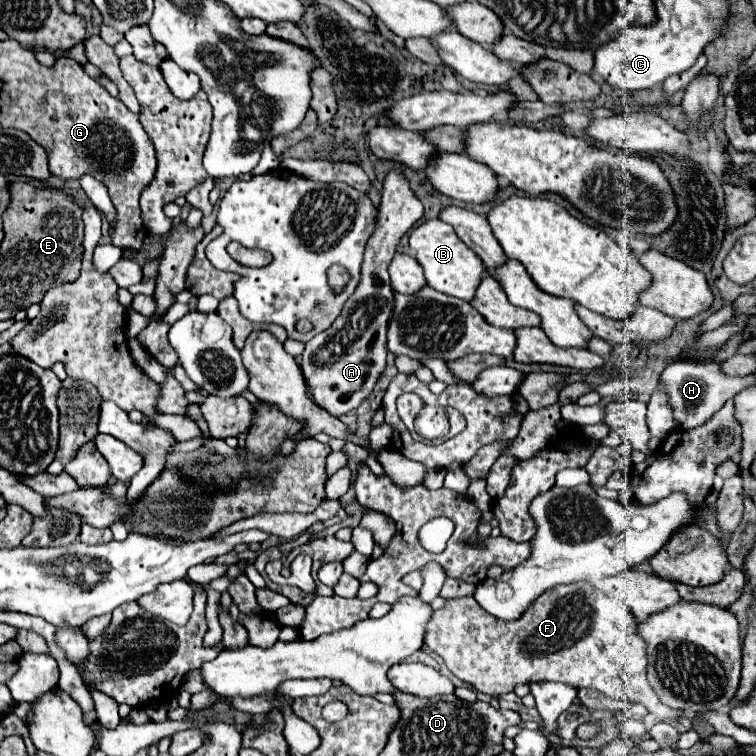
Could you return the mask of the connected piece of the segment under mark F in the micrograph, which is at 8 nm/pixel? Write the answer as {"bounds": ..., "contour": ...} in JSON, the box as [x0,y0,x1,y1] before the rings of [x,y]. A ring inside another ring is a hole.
{"bounds":[424,582,690,720],"contour":[[[586,582],[558,584],[552,590],[546,590],[534,602],[534,608],[528,608],[520,618],[508,622],[494,618],[492,614],[484,614],[472,596],[448,600],[444,608],[434,610],[424,644],[444,660],[456,678],[476,686],[476,690],[490,696],[514,692],[518,684],[560,682],[572,688],[594,688],[612,700],[638,702],[646,706],[646,710],[658,720],[690,718],[684,710],[664,706],[650,688],[646,680],[646,646],[644,640],[636,634],[636,620],[632,618],[632,612],[624,606],[624,602],[608,600]]]}

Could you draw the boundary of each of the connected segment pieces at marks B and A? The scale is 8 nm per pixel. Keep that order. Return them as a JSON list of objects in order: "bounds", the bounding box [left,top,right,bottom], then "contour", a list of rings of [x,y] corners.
[{"bounds":[410,218,484,300],"contour":[[[438,218],[418,224],[410,234],[410,248],[414,250],[414,256],[416,256],[418,264],[424,268],[424,276],[426,276],[428,286],[432,286],[434,290],[438,290],[442,294],[448,294],[448,296],[472,300],[472,294],[474,294],[476,286],[480,284],[484,264],[476,256],[476,252],[472,252],[456,236],[456,232],[450,224],[446,224]]]},{"bounds":[296,170,424,418],"contour":[[[392,170],[384,180],[376,216],[376,230],[372,232],[364,250],[360,284],[346,300],[340,316],[332,322],[332,326],[306,342],[306,350],[300,358],[296,358],[308,382],[308,388],[312,390],[314,402],[336,418],[358,408],[374,392],[378,378],[386,370],[386,324],[392,312],[388,262],[392,260],[400,238],[422,218],[422,214],[424,208],[410,190],[406,178],[398,170]]]}]

